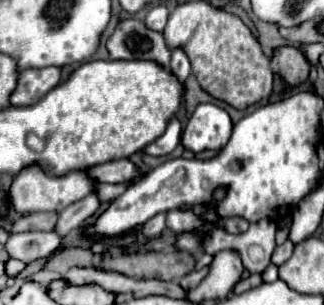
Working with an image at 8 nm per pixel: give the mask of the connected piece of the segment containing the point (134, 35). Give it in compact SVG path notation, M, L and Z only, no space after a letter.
M137 19L121 21L107 41L107 49L111 59L145 59L165 69L169 67L171 51L165 45L163 33L149 31L145 23Z

